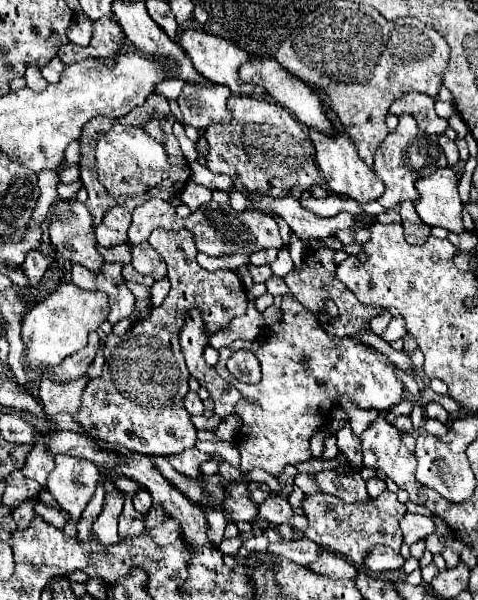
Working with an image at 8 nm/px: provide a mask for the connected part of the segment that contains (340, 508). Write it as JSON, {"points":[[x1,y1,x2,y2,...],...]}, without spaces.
{"points":[[389,490,381,492,377,498,369,498,367,502,355,502,355,504,347,504,335,496,317,492,317,494,305,496,301,508,309,520,307,528,303,530,305,538,313,540,317,546,323,546,323,548,347,558,355,568,363,566,363,558,377,544,389,546,395,552,399,552,399,548,403,544,399,520,407,514,407,508,405,508,405,504,401,504,397,500,397,494,393,494]]}

